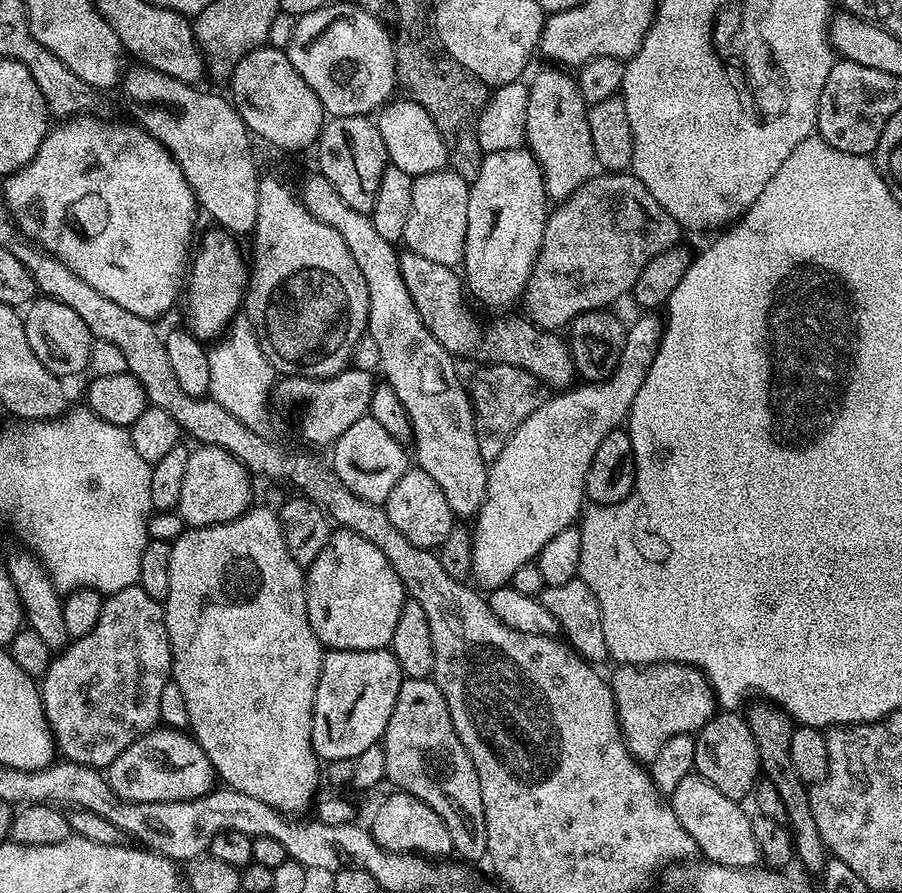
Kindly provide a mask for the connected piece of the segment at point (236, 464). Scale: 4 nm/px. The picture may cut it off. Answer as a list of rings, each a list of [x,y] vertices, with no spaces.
[[[209,444],[193,447],[188,453],[178,513],[188,528],[229,524],[243,516],[253,503],[252,483],[253,477],[244,464],[238,458],[234,458],[234,454]]]

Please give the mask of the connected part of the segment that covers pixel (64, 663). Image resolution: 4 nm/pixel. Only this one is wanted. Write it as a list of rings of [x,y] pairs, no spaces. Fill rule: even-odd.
[[[139,586],[123,588],[111,593],[101,603],[98,622],[85,636],[77,636],[63,652],[53,659],[39,685],[44,713],[56,739],[59,755],[76,764],[85,764],[97,770],[109,764],[130,747],[137,738],[145,736],[160,724],[158,701],[162,686],[170,683],[172,674],[172,647],[164,621],[164,605],[150,598]]]

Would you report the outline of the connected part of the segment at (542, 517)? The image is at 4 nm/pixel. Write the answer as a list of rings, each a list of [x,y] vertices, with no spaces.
[[[656,314],[640,315],[644,316],[627,325],[622,358],[612,371],[611,380],[584,382],[579,385],[581,388],[572,386],[559,394],[552,394],[549,400],[547,397],[540,403],[538,410],[534,410],[534,414],[530,414],[530,418],[526,418],[526,422],[522,422],[522,426],[514,430],[502,454],[491,461],[484,504],[475,517],[476,528],[472,532],[472,576],[481,589],[505,587],[518,566],[533,563],[540,555],[542,546],[546,546],[546,542],[550,542],[554,534],[562,534],[562,530],[577,523],[586,504],[584,483],[590,470],[590,462],[594,462],[594,450],[602,446],[602,438],[606,438],[606,434],[617,431],[627,421],[628,411],[632,408],[638,390],[642,390],[642,382],[646,382],[646,374],[660,349],[661,317],[659,320],[656,317],[659,315]]]

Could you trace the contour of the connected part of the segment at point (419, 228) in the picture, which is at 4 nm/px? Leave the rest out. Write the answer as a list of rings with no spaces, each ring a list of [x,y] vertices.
[[[451,170],[422,174],[412,181],[414,195],[410,197],[410,218],[406,218],[403,243],[407,251],[422,254],[430,262],[451,268],[464,258],[466,242],[466,206],[470,185]]]

